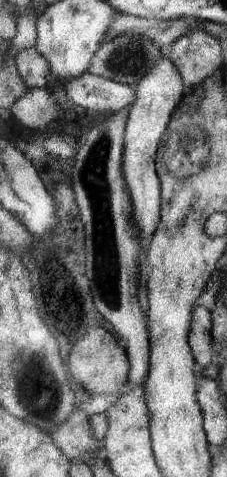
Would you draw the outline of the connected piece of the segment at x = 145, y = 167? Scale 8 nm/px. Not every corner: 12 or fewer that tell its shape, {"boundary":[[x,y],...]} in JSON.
{"boundary":[[169,51],[136,87],[124,171],[148,251],[162,217],[158,159],[186,86]]}

